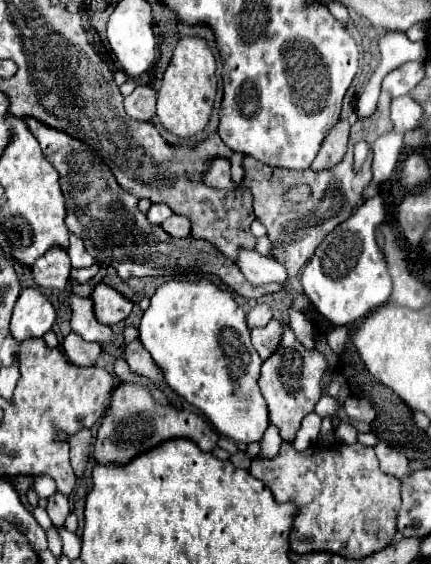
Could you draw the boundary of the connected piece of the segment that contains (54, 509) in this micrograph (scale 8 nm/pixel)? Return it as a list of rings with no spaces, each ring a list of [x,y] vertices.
[[[53,494],[53,498],[49,498],[49,504],[47,504],[47,514],[51,518],[51,522],[55,526],[63,526],[67,514],[69,514],[69,502],[67,502],[67,496],[65,494]]]

